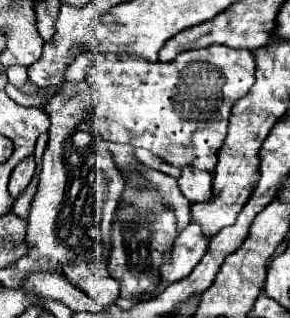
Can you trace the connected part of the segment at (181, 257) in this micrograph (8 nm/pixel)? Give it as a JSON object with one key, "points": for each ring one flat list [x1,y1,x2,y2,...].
{"points":[[191,222,189,228,185,228,185,232,177,234,177,240,171,250,171,262,165,264,165,268,161,268,163,278,155,290,155,296,161,294,169,284,191,274,191,270,205,256,207,248,209,248,209,240,211,240,211,236,205,236,201,226,195,222]]}

